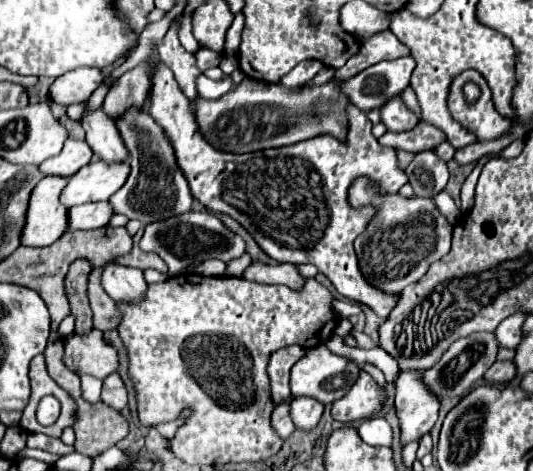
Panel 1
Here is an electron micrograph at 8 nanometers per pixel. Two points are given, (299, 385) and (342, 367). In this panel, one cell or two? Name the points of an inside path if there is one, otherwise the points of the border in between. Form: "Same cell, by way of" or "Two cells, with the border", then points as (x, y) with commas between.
Same cell, by way of (320, 370)

